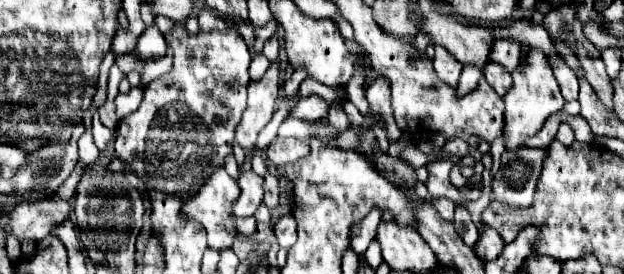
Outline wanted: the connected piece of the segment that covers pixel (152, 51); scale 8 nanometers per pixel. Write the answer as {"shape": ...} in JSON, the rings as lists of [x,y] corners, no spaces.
{"shape":[[[155,24],[143,30],[143,34],[137,40],[137,50],[143,60],[157,60],[165,56],[165,40]]]}

